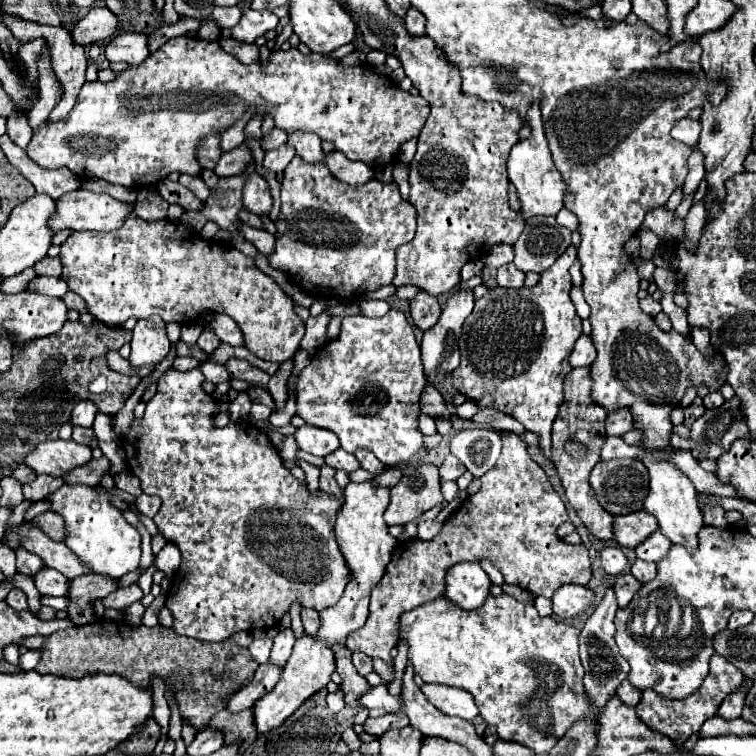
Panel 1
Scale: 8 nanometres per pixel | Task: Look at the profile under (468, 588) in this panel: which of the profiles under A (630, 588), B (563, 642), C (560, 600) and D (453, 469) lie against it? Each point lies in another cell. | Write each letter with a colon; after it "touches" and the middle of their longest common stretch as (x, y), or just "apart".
A: apart
B: touches (464, 609)
C: apart
D: apart

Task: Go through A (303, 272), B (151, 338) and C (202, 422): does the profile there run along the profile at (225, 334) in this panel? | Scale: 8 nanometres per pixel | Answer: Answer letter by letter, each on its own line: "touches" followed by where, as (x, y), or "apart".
A: apart
B: apart
C: apart

